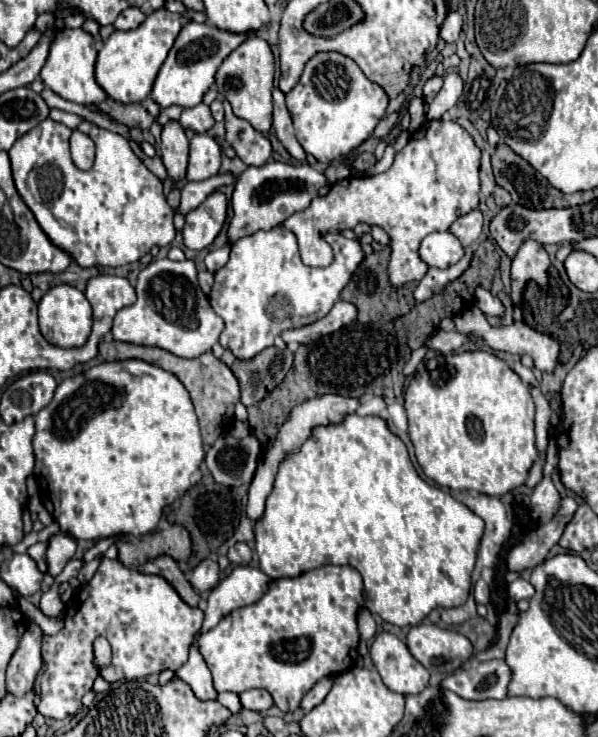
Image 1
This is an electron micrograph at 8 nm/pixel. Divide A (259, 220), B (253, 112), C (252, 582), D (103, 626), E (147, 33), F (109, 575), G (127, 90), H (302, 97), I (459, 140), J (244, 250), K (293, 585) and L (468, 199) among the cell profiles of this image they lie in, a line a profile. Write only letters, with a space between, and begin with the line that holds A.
A
B
C
D F
E G
H
I L
J
K

